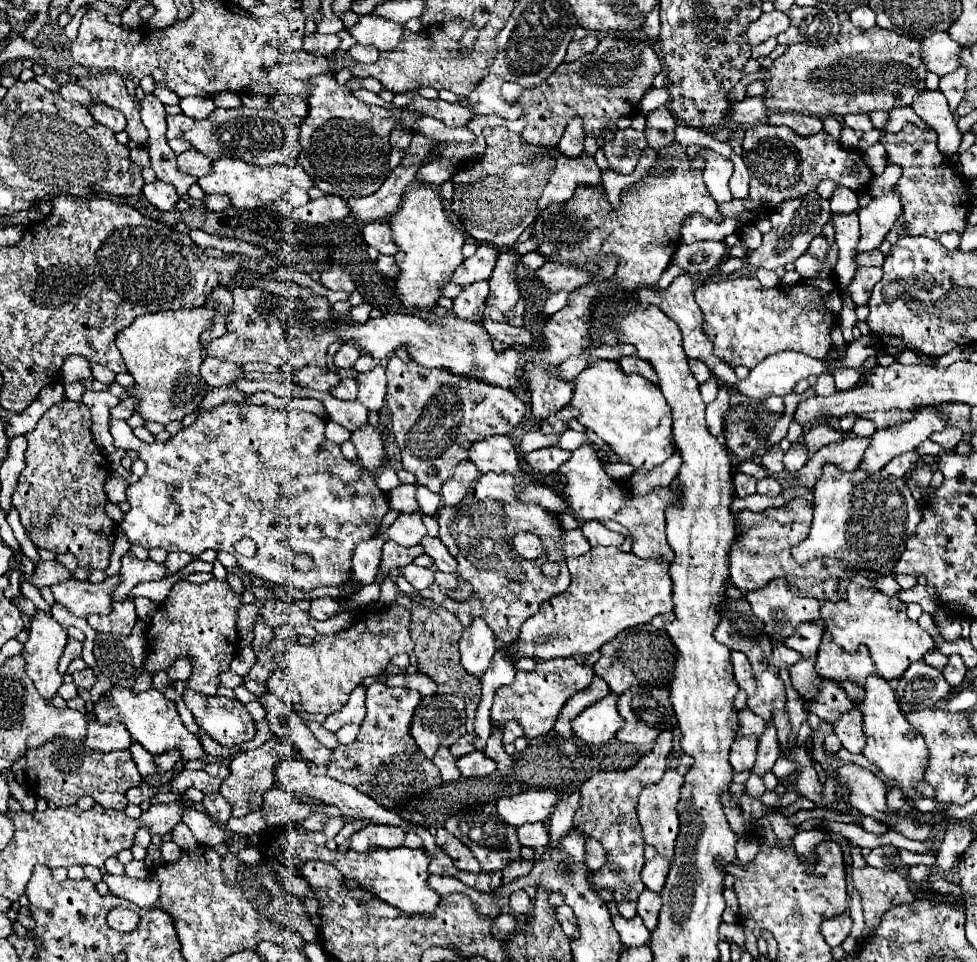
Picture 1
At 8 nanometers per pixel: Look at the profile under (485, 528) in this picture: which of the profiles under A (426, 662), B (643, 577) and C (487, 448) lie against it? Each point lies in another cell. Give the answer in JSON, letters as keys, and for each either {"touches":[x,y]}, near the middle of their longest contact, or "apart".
{"A":{"touches":[449,610]},"B":{"touches":[546,600]},"C":{"touches":[502,472]}}

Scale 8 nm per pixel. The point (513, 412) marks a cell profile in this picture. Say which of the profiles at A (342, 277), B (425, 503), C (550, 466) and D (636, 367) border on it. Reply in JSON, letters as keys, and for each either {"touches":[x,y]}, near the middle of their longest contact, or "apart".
{"A":"apart","B":{"touches":[428,489]},"C":"apart","D":"apart"}

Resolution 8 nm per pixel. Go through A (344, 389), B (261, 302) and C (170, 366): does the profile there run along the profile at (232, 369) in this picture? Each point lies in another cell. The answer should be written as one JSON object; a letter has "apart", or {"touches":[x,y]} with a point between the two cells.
{"A":"apart","B":{"touches":[224,360]},"C":{"touches":[201,375]}}

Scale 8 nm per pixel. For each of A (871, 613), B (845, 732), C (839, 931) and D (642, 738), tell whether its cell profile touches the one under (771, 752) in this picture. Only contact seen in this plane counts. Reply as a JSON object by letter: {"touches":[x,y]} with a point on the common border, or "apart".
{"A":"apart","B":"apart","C":"apart","D":"apart"}

